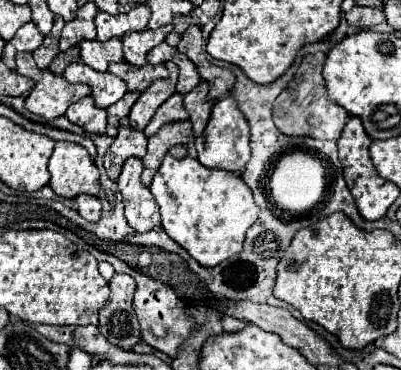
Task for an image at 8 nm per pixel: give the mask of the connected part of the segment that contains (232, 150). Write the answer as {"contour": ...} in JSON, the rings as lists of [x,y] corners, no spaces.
{"contour":[[[229,96],[225,100],[219,100],[213,106],[213,114],[211,120],[207,124],[207,128],[203,130],[203,134],[195,140],[195,148],[199,154],[199,162],[207,168],[221,168],[221,170],[229,170],[235,174],[243,172],[243,166],[249,162],[249,124],[245,120],[245,116],[239,112],[239,106],[235,104],[235,100]]]}

